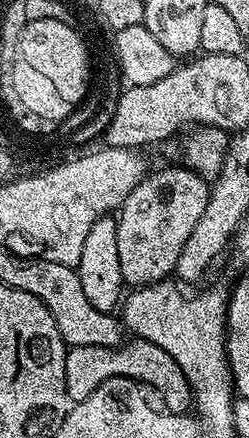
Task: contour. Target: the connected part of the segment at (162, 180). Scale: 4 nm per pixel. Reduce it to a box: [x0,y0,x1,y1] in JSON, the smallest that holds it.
[115,166,209,286]

